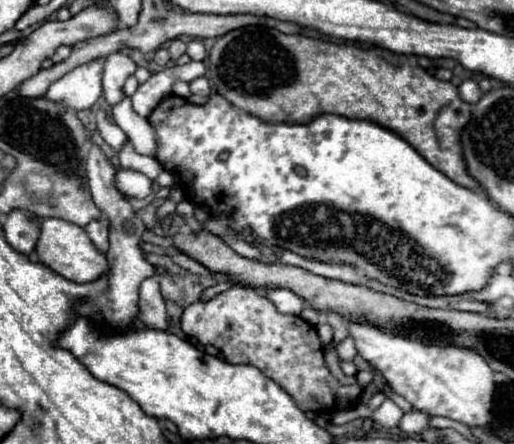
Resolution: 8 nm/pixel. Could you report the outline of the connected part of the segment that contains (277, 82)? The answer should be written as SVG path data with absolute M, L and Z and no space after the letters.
M247 26L217 38L209 54L209 70L217 94L229 100L231 106L253 114L267 124L309 124L321 114L369 120L403 136L403 140L409 142L433 168L439 168L455 184L483 192L479 182L469 176L461 148L461 132L471 120L471 106L459 98L457 86L429 76L417 64L415 56L393 54L381 48L359 48L355 44L339 46L299 34L283 34L265 26Z

